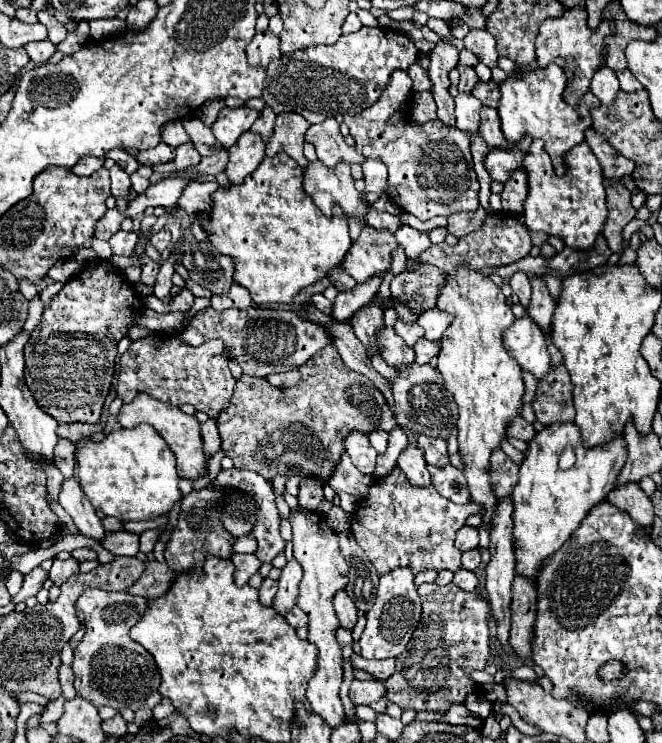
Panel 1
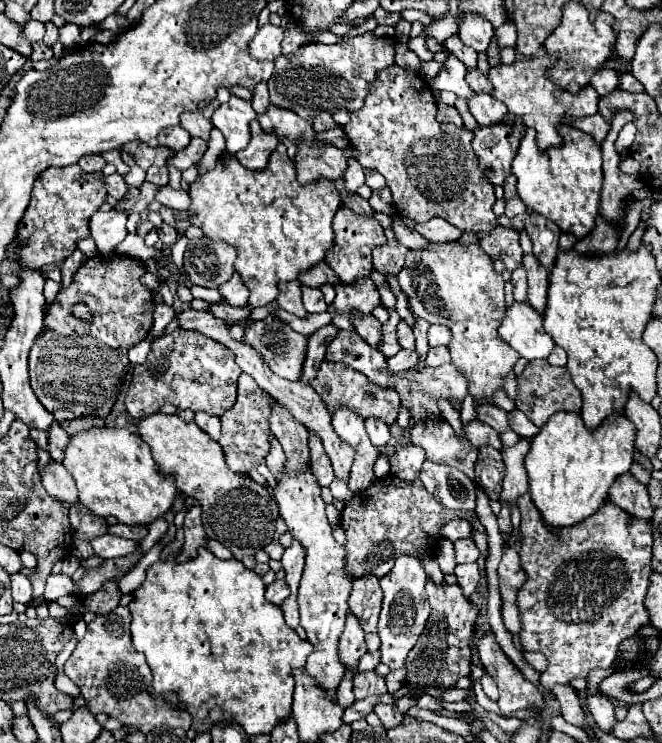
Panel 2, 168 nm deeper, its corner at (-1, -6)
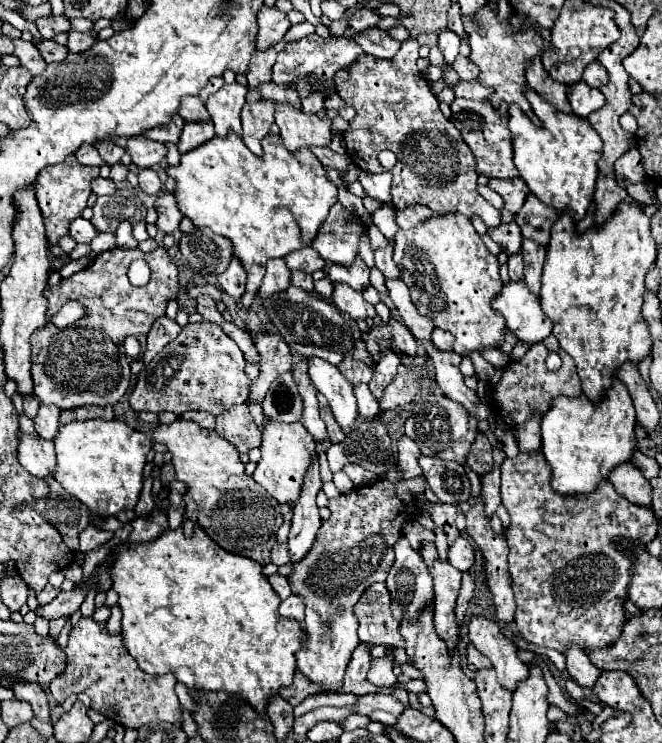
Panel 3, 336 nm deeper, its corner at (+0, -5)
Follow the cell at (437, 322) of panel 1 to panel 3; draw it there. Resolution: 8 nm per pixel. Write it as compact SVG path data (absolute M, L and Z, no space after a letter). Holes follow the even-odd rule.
M433 329L431 343L441 351L451 351L453 349L453 335L443 331L443 329Z

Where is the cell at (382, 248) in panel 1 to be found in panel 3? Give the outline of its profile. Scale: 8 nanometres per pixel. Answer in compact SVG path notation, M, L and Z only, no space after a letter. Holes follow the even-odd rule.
M341 203L331 207L319 235L311 247L329 263L351 267L359 255L359 243L367 235L367 225L343 209Z

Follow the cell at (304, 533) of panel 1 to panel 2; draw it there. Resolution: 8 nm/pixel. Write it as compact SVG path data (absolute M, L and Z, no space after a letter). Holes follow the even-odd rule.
M310 462L306 468L290 472L284 464L280 478L276 480L274 498L280 506L280 514L288 524L292 536L306 548L306 568L300 580L298 604L300 604L300 626L306 630L308 642L314 646L314 652L308 656L306 670L308 674L326 690L328 696L336 696L336 688L344 678L344 666L338 660L338 638L344 630L344 620L348 614L348 596L352 590L352 580L344 572L346 548L340 546L324 514L324 500L320 498L320 484L312 476Z

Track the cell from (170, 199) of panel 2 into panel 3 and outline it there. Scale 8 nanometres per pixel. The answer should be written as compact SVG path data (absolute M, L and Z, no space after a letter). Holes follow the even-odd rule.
M143 169L141 173L139 173L139 187L147 193L147 195L153 195L153 197L157 197L159 193L161 193L161 181L159 181L159 177L157 177L157 173L153 171L153 169Z

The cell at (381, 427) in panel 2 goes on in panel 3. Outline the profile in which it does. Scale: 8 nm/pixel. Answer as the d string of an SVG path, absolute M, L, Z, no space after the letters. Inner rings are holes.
M357 385L355 387L355 397L357 397L357 403L359 403L359 415L367 421L373 421L379 413L379 405L377 405L377 399L371 395L369 387L367 385Z

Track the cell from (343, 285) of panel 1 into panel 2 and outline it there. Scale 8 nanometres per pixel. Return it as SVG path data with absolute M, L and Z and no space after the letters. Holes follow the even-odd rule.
M326 262L316 264L316 268L308 268L308 272L304 272L304 276L300 276L300 284L304 286L312 286L318 288L320 284L336 284L338 276L332 272L332 268L328 268Z

